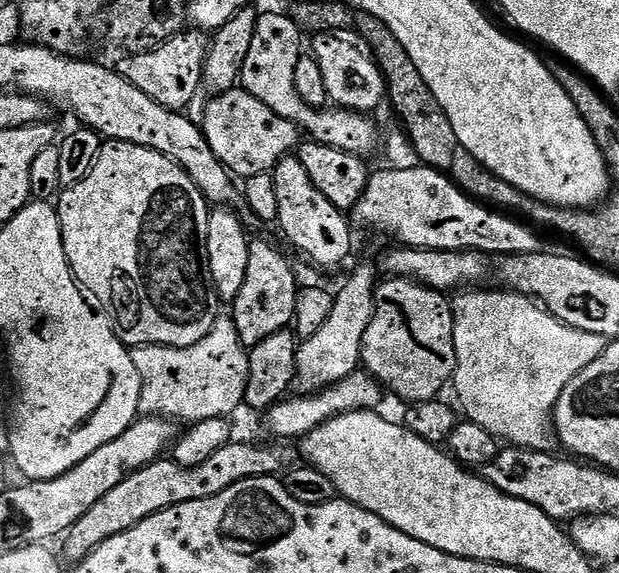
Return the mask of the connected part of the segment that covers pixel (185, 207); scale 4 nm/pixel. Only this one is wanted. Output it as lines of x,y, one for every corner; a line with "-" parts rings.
107,140
86,178
59,193
57,211
65,258
75,281
110,317
124,344
185,348
210,333
221,312
221,301
209,275
207,231
211,214
207,199
181,166
152,148

